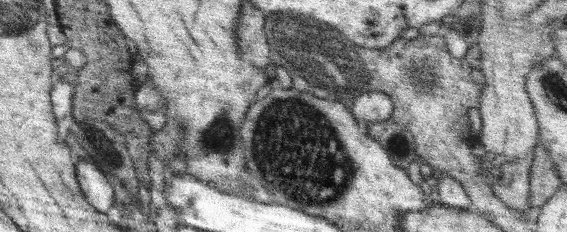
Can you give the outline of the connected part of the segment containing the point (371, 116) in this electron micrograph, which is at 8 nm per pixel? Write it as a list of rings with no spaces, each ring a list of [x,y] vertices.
[[[382,91],[364,92],[360,98],[356,98],[351,110],[356,120],[362,118],[368,123],[380,122],[390,118],[394,101]]]

